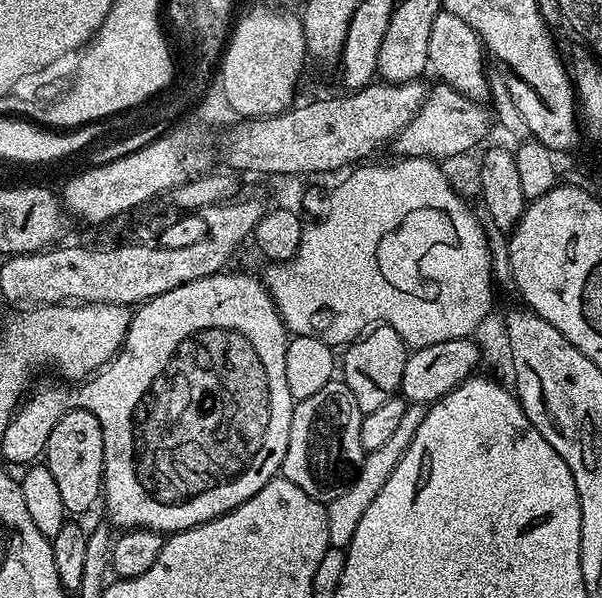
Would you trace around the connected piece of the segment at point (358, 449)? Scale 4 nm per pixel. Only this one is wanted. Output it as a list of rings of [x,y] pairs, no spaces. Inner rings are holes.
[[[333,378],[330,382],[326,382],[326,386],[318,390],[318,394],[310,394],[310,398],[299,401],[293,407],[290,442],[286,446],[282,475],[290,482],[294,482],[294,486],[302,486],[302,490],[306,490],[310,498],[321,502],[338,498],[338,494],[346,494],[346,490],[360,473],[360,467],[366,455],[360,441],[360,427],[363,421],[364,413],[360,411],[350,386],[346,386],[340,378]]]

